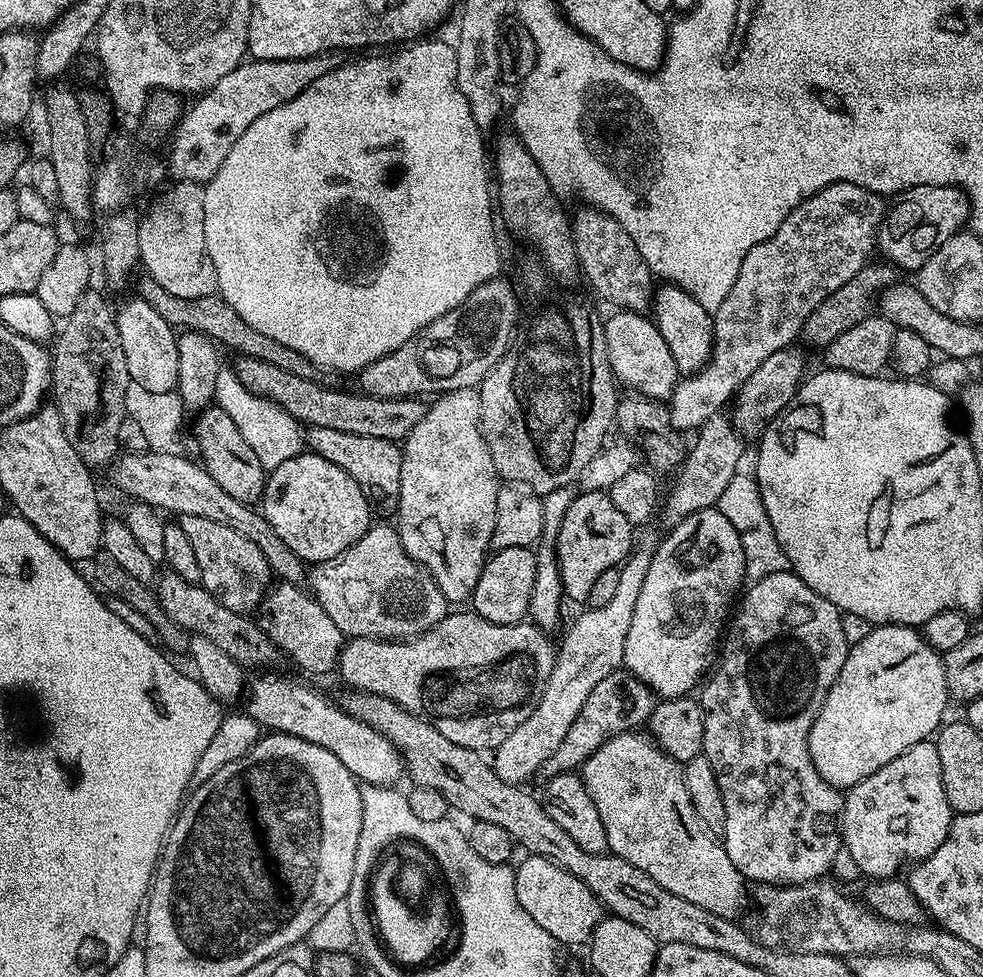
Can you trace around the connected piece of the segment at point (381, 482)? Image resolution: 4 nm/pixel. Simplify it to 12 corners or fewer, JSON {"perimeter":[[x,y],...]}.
{"perimeter":[[308,428],[306,444],[395,509],[399,443]]}

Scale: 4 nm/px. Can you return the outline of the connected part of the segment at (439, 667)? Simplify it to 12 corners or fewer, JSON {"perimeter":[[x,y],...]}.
{"perimeter":[[449,611],[349,639],[338,673],[484,754],[530,718],[557,645]]}

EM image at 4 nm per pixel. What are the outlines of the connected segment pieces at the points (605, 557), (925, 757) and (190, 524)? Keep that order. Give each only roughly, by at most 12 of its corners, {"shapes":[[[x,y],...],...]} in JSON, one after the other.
{"shapes":[[[581,491],[556,539],[570,601],[632,550],[607,491]],[[931,739],[847,789],[842,847],[872,880],[946,842]],[[180,516],[200,583],[231,612],[255,613],[272,567],[210,518]]]}

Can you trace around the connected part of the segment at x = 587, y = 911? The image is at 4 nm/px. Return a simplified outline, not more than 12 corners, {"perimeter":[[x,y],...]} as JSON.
{"perimeter":[[531,854],[518,902],[557,945],[587,945],[600,899],[570,870]]}

